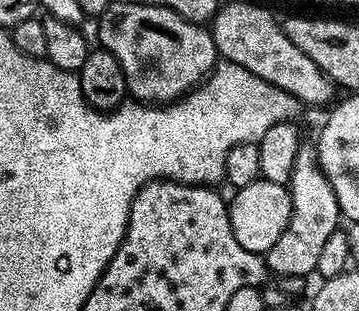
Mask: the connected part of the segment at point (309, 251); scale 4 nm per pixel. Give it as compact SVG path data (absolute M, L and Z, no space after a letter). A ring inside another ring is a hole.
M304 146L299 149L289 187L293 210L289 218L289 226L285 226L281 238L277 238L277 242L270 250L271 268L275 271L276 277L310 277L315 272L317 258L321 255L329 234L338 232L341 228L337 194L333 194L333 186L329 186L329 178L325 178L321 170L319 153L314 147Z

